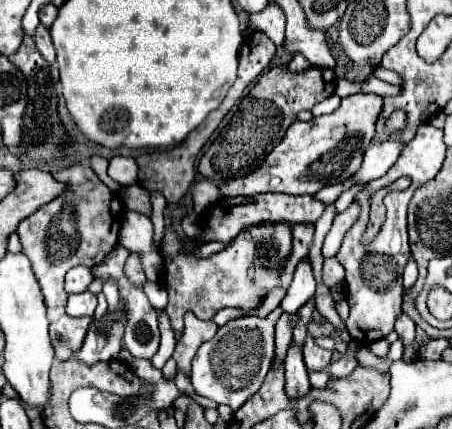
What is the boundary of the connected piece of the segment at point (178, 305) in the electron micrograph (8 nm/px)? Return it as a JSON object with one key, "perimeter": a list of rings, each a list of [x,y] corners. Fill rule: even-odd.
{"perimeter":[[[261,225],[247,227],[225,247],[225,251],[209,257],[195,257],[183,249],[183,239],[175,229],[165,229],[163,245],[159,249],[159,255],[163,255],[163,279],[159,279],[159,285],[169,293],[169,303],[163,311],[167,313],[173,331],[183,331],[185,311],[195,311],[199,319],[213,319],[223,307],[257,309],[263,303],[269,289],[279,285],[279,275],[293,243],[289,225],[267,225],[263,233],[265,235],[261,237]]]}

